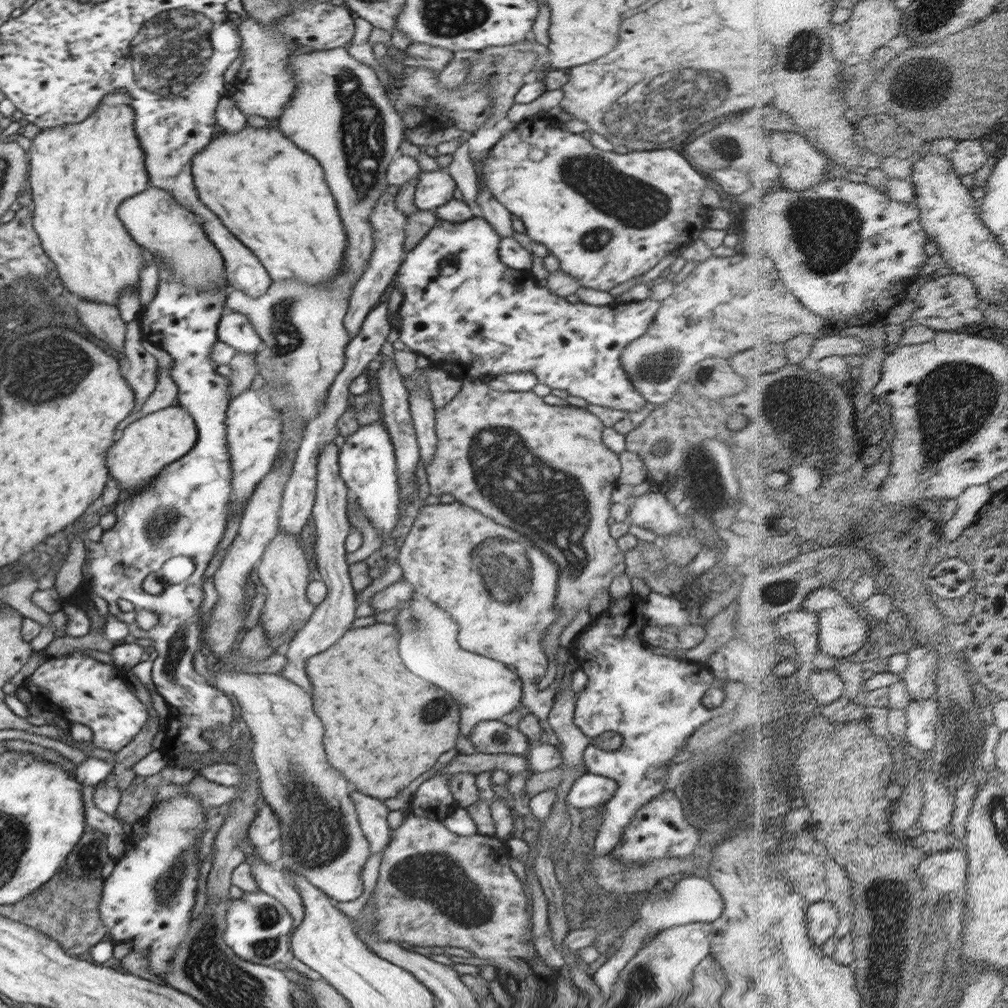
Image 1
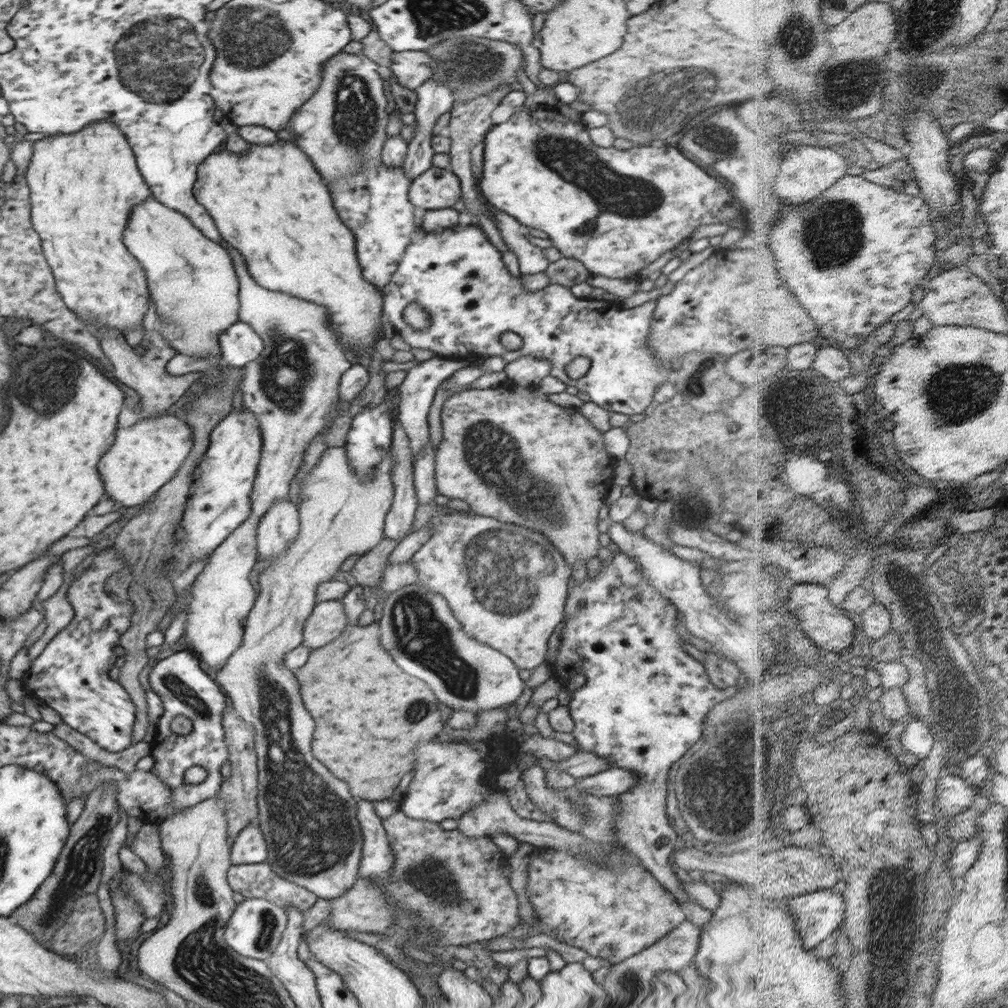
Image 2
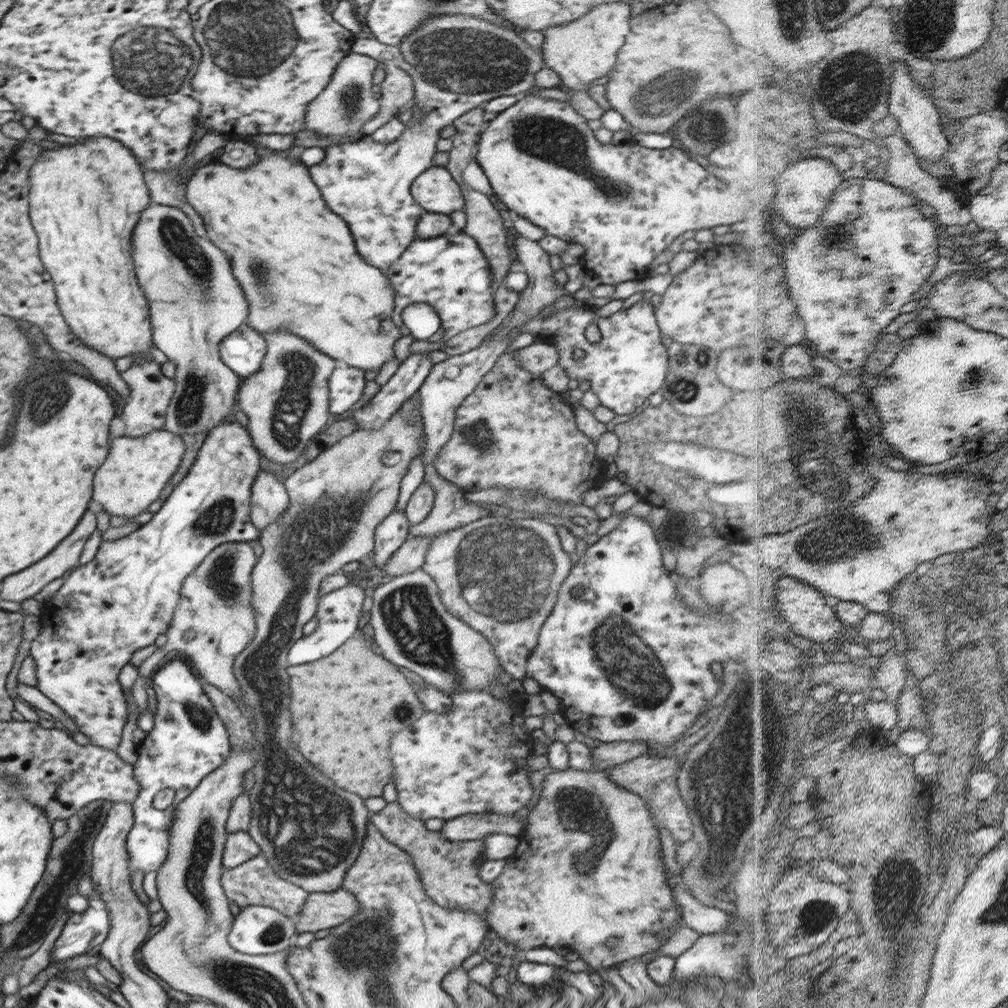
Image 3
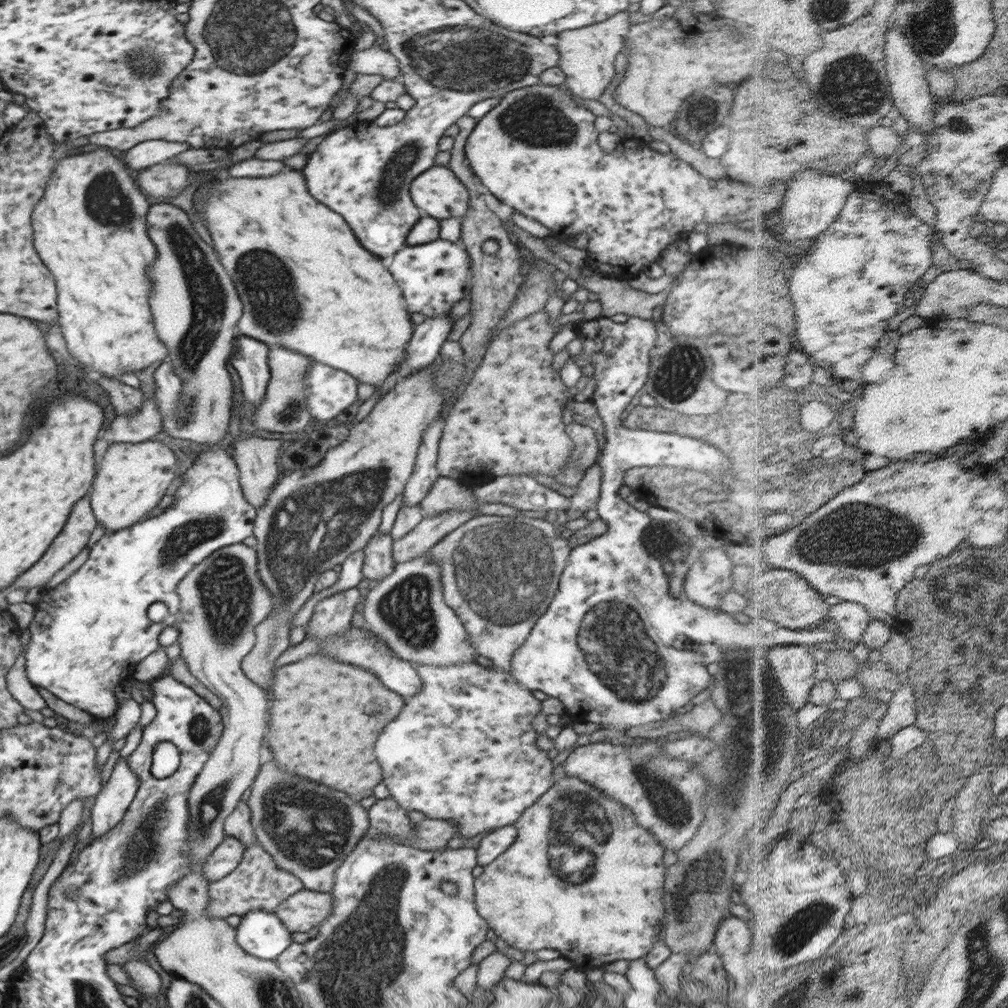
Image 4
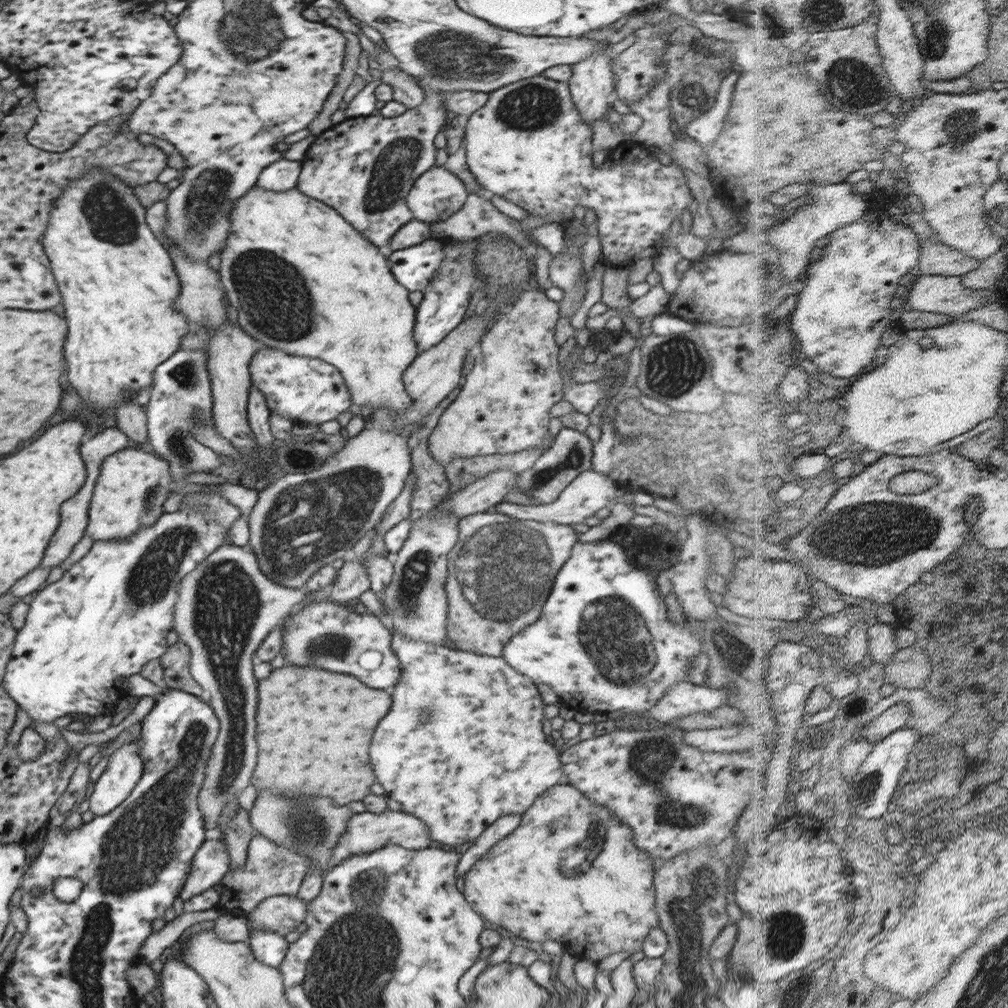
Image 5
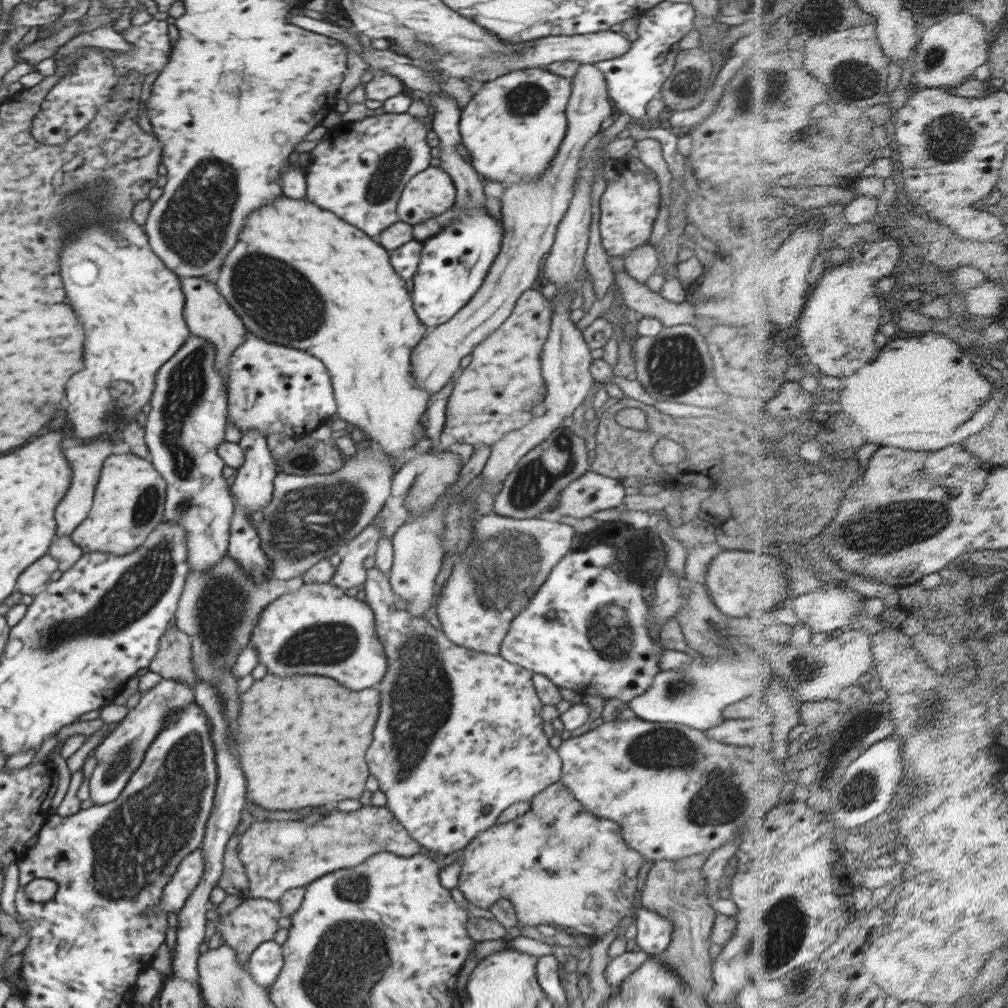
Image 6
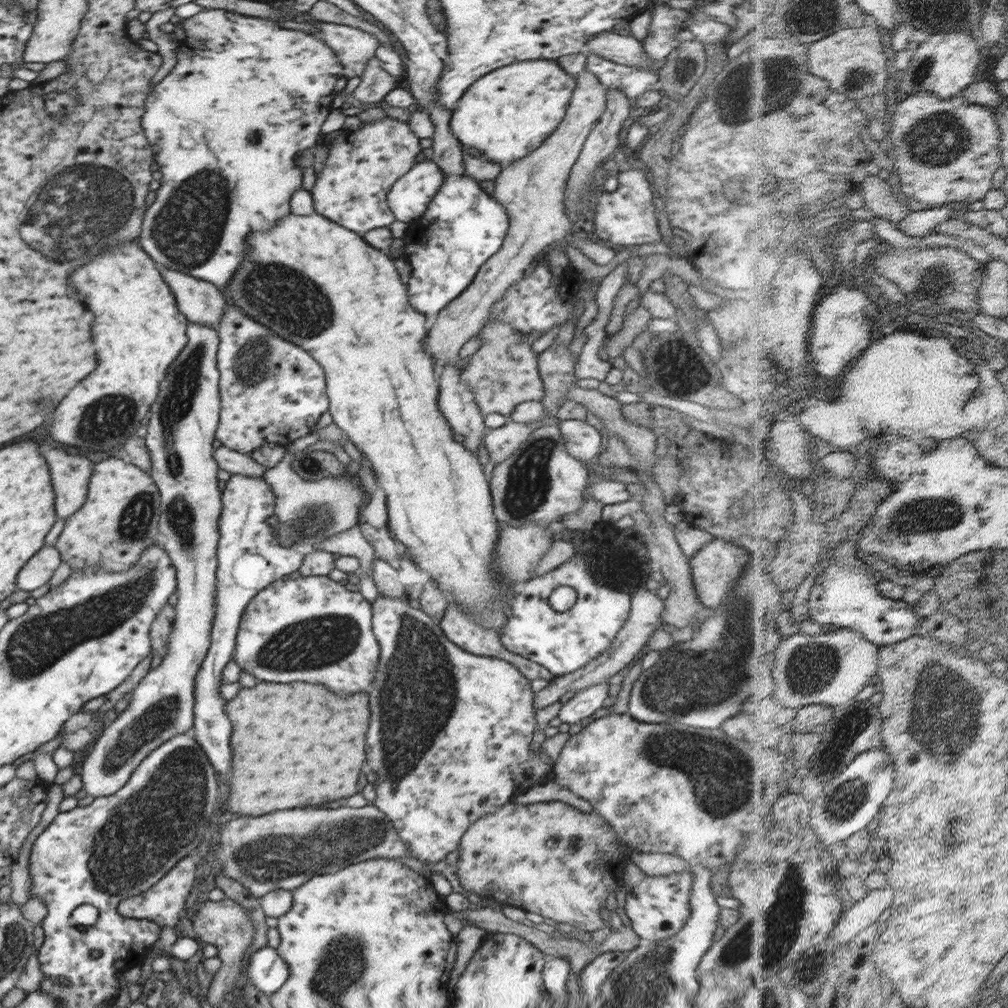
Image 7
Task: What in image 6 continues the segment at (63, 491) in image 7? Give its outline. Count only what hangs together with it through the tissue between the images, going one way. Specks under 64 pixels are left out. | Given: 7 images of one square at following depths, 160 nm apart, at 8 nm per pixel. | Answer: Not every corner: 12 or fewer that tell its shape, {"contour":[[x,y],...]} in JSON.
{"contour":[[116,442],[64,450],[72,484],[56,508],[58,536],[88,516],[104,461]]}

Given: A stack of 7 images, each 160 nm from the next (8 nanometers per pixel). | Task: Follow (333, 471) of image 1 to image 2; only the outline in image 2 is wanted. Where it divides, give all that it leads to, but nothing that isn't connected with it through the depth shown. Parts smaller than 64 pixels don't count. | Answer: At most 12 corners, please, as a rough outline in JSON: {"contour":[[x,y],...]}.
{"contour":[[342,599],[322,601],[303,628],[303,645],[317,649],[346,626]]}

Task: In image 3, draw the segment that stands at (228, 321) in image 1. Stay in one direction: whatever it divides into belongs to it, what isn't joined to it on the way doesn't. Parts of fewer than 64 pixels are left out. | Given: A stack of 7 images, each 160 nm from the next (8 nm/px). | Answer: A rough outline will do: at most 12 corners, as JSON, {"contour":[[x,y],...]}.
{"contour":[[244,322],[222,340],[226,366],[248,379],[262,368],[267,342]]}

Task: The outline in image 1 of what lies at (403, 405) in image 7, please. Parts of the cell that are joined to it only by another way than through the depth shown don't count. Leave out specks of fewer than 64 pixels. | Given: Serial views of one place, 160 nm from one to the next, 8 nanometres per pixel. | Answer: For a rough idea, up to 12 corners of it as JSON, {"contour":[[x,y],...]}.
{"contour":[[274,128],[192,157],[201,202],[273,282],[347,247],[320,164]]}

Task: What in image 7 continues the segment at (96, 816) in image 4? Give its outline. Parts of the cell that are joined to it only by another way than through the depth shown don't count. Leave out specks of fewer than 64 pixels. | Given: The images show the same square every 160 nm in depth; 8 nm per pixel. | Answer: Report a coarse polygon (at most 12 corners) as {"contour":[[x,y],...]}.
{"contour":[[189,322],[150,408],[148,473],[177,572],[162,663],[82,766],[118,792],[191,732],[211,645],[221,419],[217,329]]}

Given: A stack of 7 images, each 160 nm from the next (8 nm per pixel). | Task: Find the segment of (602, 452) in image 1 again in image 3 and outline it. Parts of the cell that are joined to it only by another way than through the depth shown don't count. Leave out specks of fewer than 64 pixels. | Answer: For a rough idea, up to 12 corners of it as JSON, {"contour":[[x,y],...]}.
{"contour":[[516,352],[433,462],[462,492],[580,504],[605,465]]}

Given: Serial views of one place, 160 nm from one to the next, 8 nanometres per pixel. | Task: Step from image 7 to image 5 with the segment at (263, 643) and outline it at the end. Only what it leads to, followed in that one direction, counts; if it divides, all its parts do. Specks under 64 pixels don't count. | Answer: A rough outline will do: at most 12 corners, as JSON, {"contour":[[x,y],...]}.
{"contour":[[329,599],[284,619],[287,664],[394,688],[392,630]]}

